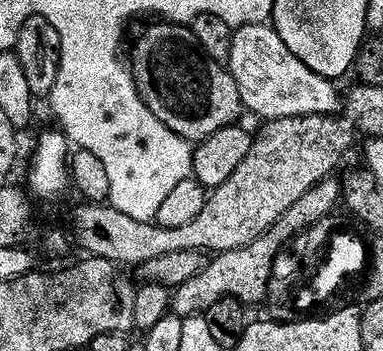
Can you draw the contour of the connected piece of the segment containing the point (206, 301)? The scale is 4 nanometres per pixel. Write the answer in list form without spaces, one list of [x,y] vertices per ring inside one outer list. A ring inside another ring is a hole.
[[[338,178],[323,179],[277,221],[253,245],[247,245],[245,249],[233,249],[216,254],[210,265],[200,275],[193,277],[193,281],[185,281],[185,285],[174,288],[173,311],[180,317],[203,315],[211,306],[217,305],[222,299],[235,299],[242,305],[249,303],[262,304],[267,298],[267,290],[274,273],[274,263],[278,255],[288,250],[296,239],[303,233],[317,225],[323,218],[330,216],[335,206],[341,203],[341,183]]]

